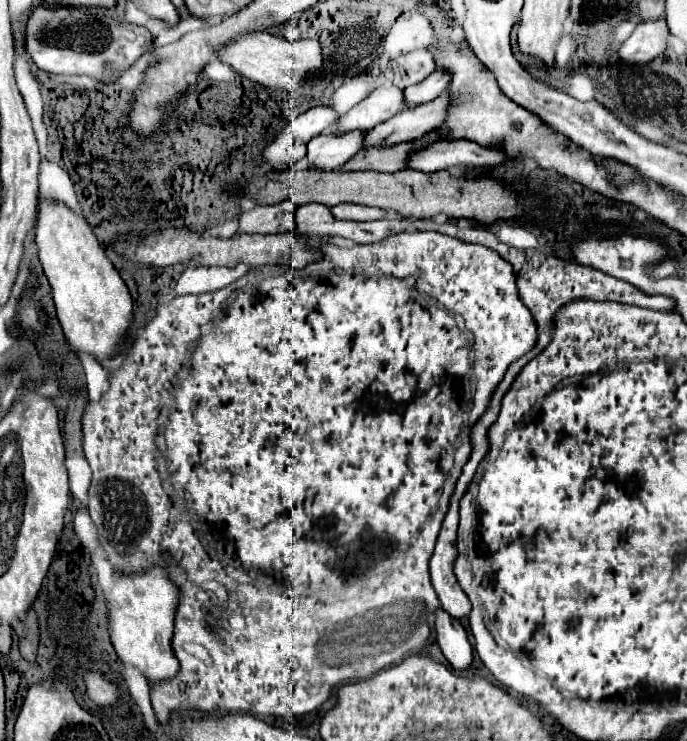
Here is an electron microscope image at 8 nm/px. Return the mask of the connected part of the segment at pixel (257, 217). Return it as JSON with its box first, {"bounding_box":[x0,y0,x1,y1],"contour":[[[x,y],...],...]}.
{"bounding_box":[236,202,294,234],"contour":[[[292,202],[264,204],[254,206],[240,214],[240,226],[236,234],[280,234],[294,230],[294,212]]]}

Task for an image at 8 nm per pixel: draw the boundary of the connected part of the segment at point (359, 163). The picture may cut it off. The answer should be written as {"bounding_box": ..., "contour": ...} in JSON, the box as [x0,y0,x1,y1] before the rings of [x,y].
{"bounding_box":[340,132,440,172],"contour":[[[430,132],[428,136],[424,136],[422,140],[416,142],[408,142],[408,144],[398,144],[398,146],[390,146],[390,148],[368,148],[368,150],[360,150],[356,152],[344,166],[340,166],[340,170],[376,170],[376,172],[396,172],[396,170],[404,170],[404,156],[408,156],[408,152],[420,144],[424,144],[424,140],[438,140],[440,136],[436,136],[436,132]]]}

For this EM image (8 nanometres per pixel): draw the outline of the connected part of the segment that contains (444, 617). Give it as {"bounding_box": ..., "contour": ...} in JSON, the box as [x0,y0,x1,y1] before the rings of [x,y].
{"bounding_box":[434,608,472,670],"contour":[[[438,608],[434,612],[436,616],[436,634],[438,634],[438,646],[446,660],[452,664],[454,670],[464,670],[472,662],[472,646],[468,642],[468,634],[460,620],[452,618],[448,612]]]}

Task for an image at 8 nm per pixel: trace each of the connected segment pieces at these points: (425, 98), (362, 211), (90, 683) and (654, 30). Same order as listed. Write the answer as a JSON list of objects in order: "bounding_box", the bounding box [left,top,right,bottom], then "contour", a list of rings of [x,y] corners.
[{"bounding_box":[404,72,448,106],"contour":[[[432,72],[432,76],[422,80],[420,84],[404,90],[404,104],[418,106],[422,102],[430,102],[444,92],[444,84],[448,84],[448,76],[444,76],[442,72]]]},{"bounding_box":[330,204,384,222],"contour":[[[338,204],[338,206],[332,206],[330,210],[332,210],[332,216],[336,220],[366,222],[366,220],[380,220],[380,218],[384,218],[384,210],[370,208],[370,206],[360,206],[360,204]]]},{"bounding_box":[84,672,118,706],"contour":[[[88,672],[84,676],[86,680],[86,690],[88,690],[88,696],[100,704],[100,706],[112,706],[116,702],[116,696],[118,696],[118,688],[110,682],[106,682],[106,678],[98,672]]]},{"bounding_box":[618,20,666,64],"contour":[[[666,20],[638,24],[632,36],[620,46],[618,56],[626,64],[648,64],[666,48]]]}]

